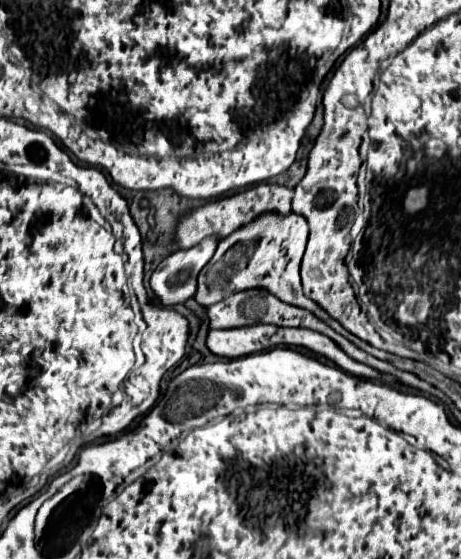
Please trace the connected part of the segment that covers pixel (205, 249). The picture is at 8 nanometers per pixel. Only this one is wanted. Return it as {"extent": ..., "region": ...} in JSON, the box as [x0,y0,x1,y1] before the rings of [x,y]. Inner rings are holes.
{"extent":[150,237,216,307],"region":[[[208,237],[192,249],[178,249],[170,253],[150,277],[150,287],[160,305],[172,307],[186,303],[196,293],[196,277],[200,269],[212,259],[214,251],[216,241]]]}

